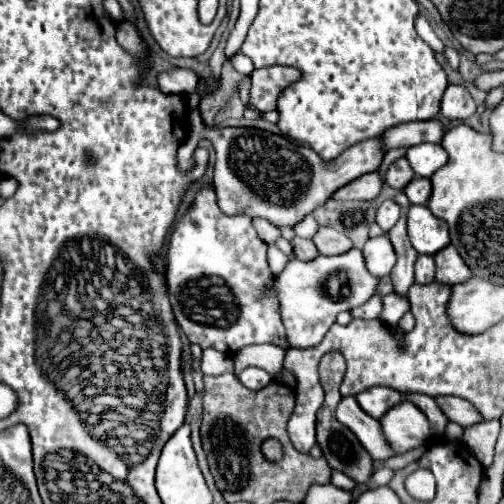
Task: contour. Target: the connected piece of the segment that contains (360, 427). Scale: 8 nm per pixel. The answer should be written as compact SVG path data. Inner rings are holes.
M353 396L341 398L341 402L335 408L335 416L341 424L345 424L359 438L359 442L371 454L373 460L383 462L395 456L391 446L385 442L381 422L369 416L367 412L363 412Z

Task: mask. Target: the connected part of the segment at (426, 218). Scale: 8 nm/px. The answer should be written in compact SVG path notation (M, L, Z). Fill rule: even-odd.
M411 206L407 214L407 230L413 248L419 254L437 254L449 246L449 226L431 214L427 206Z

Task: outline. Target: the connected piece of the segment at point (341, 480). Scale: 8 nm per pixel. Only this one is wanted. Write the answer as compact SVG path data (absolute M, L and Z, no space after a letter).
M337 470L331 476L331 484L337 486L337 488L341 488L341 490L353 490L355 488L355 482L349 476L345 476L345 474L337 472Z

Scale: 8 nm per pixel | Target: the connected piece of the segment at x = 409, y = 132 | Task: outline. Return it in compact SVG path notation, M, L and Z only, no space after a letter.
M423 120L423 122L407 122L407 124L399 124L393 126L385 132L385 146L387 150L391 148L399 148L399 146L415 146L415 144L423 144L423 142L433 142L433 144L441 144L445 134L445 128L441 124L441 120Z

